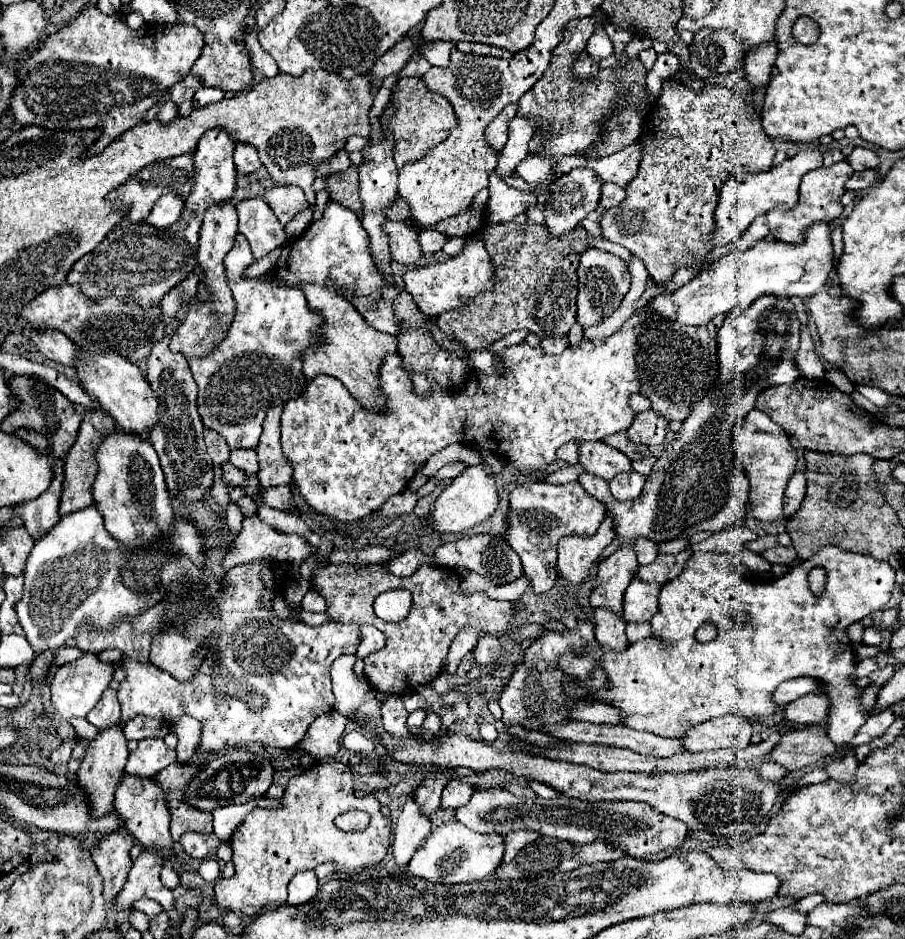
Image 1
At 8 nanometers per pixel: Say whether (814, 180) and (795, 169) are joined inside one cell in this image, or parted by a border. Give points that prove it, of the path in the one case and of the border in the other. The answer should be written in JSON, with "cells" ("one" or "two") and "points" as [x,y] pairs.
{"cells":"two","points":[[767,215],[774,208],[794,209],[798,203],[801,179],[809,171],[814,171],[823,166]]}

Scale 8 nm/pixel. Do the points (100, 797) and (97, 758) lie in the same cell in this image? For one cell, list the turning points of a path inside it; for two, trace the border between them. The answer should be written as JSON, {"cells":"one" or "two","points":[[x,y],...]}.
{"cells":"one","points":[[95,778]]}

